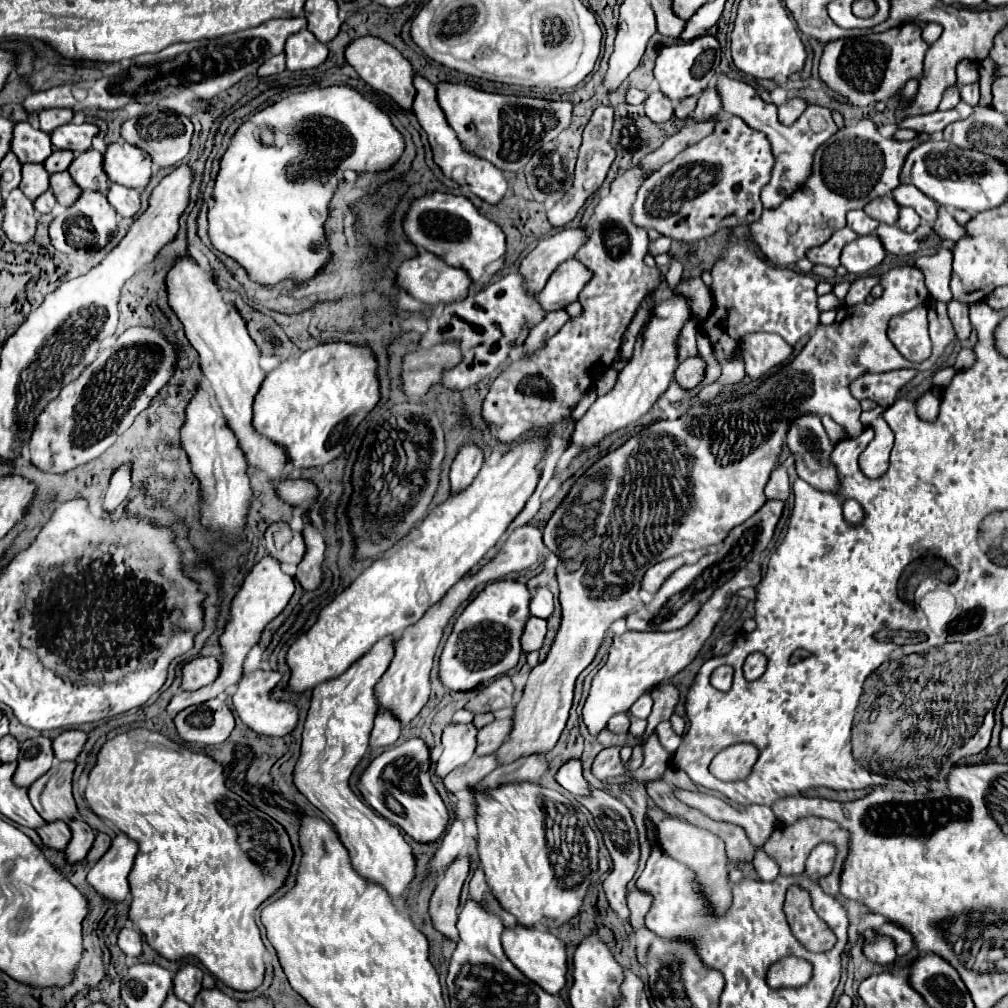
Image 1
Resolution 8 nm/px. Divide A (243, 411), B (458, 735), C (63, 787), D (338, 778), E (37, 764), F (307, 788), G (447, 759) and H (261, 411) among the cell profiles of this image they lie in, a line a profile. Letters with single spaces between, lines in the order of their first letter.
A
B G
C
D F
E
H

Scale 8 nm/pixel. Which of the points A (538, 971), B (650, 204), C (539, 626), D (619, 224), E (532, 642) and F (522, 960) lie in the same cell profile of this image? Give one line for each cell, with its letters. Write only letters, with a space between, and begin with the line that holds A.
A F
B
C E
D

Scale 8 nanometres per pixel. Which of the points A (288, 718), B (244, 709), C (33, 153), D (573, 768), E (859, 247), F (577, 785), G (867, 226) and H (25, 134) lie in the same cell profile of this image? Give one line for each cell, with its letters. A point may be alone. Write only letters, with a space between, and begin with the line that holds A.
A B
C H
D F
E
G

